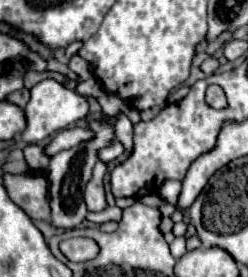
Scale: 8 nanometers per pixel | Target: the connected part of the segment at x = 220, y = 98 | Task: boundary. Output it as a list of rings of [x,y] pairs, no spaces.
[[[212,84],[212,86],[206,90],[206,104],[212,106],[212,108],[216,108],[216,110],[226,108],[226,94],[224,94],[224,90],[222,90],[220,86],[214,86],[214,84]]]

